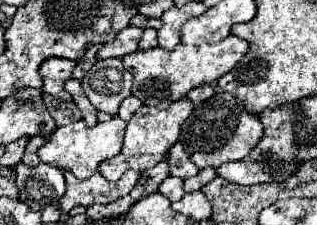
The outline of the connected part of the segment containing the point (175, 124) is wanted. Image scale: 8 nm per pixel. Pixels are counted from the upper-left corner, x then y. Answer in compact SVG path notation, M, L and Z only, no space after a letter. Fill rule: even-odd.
M181 98L181 100L173 102L169 108L165 108L165 110L141 106L141 108L133 114L133 118L127 122L121 152L119 152L117 156L105 160L103 164L99 164L99 172L101 172L107 180L115 182L115 180L119 180L119 178L123 176L123 172L129 170L129 168L143 172L143 170L155 166L155 164L165 156L165 152L177 142L177 138L179 138L179 134L181 134L181 124L185 122L185 118L189 118L191 110L193 110L193 104L191 104L189 98Z

